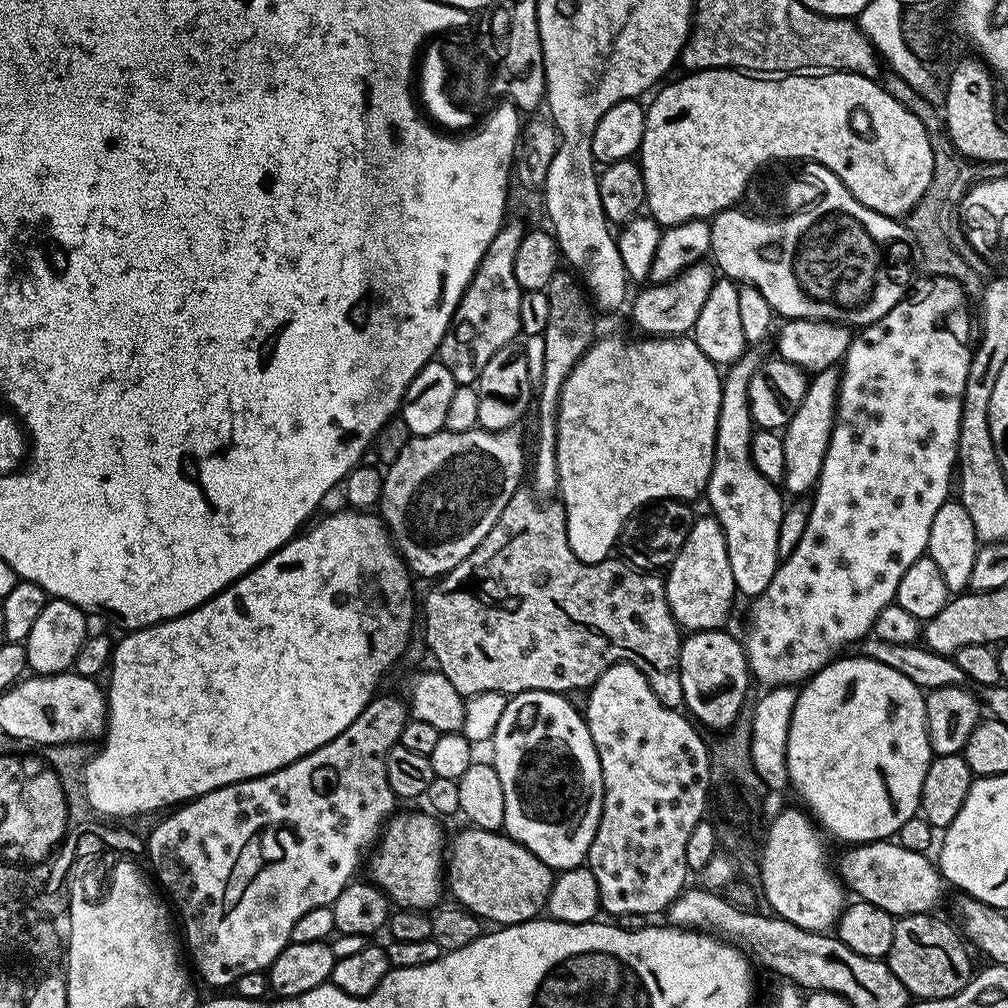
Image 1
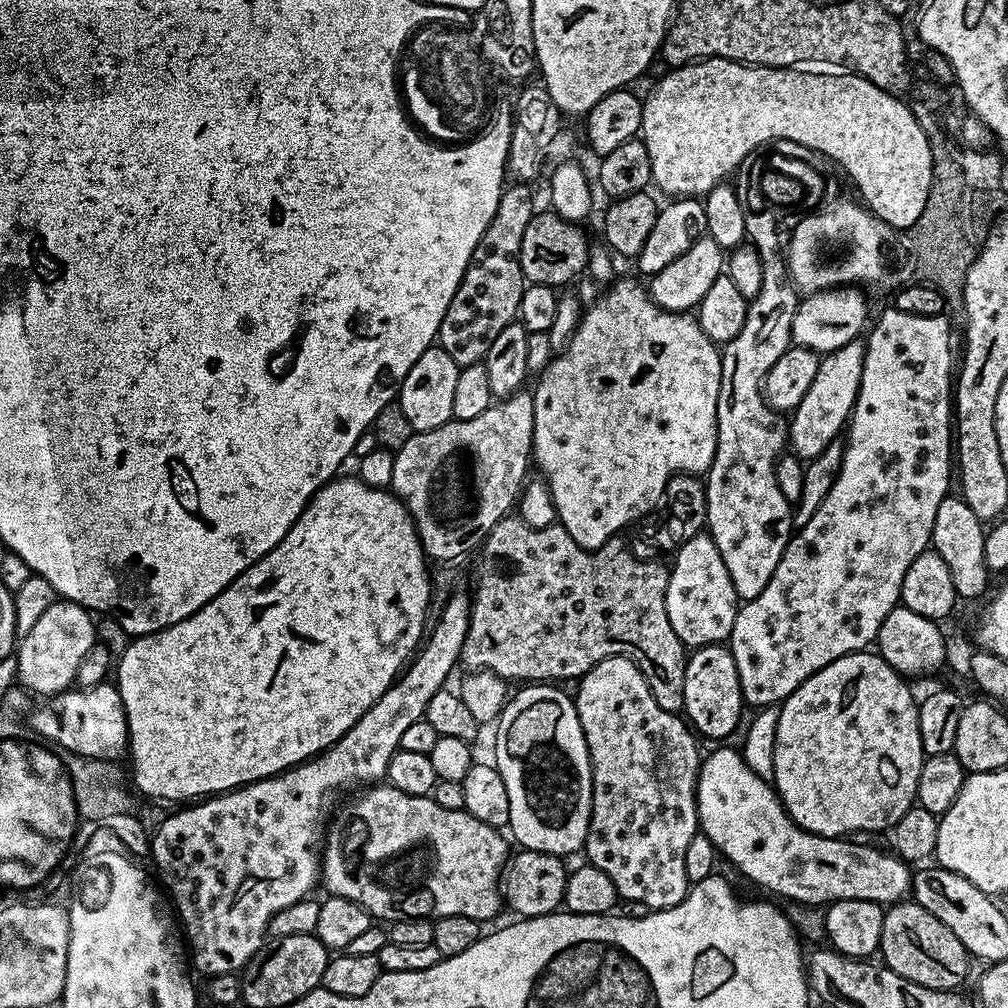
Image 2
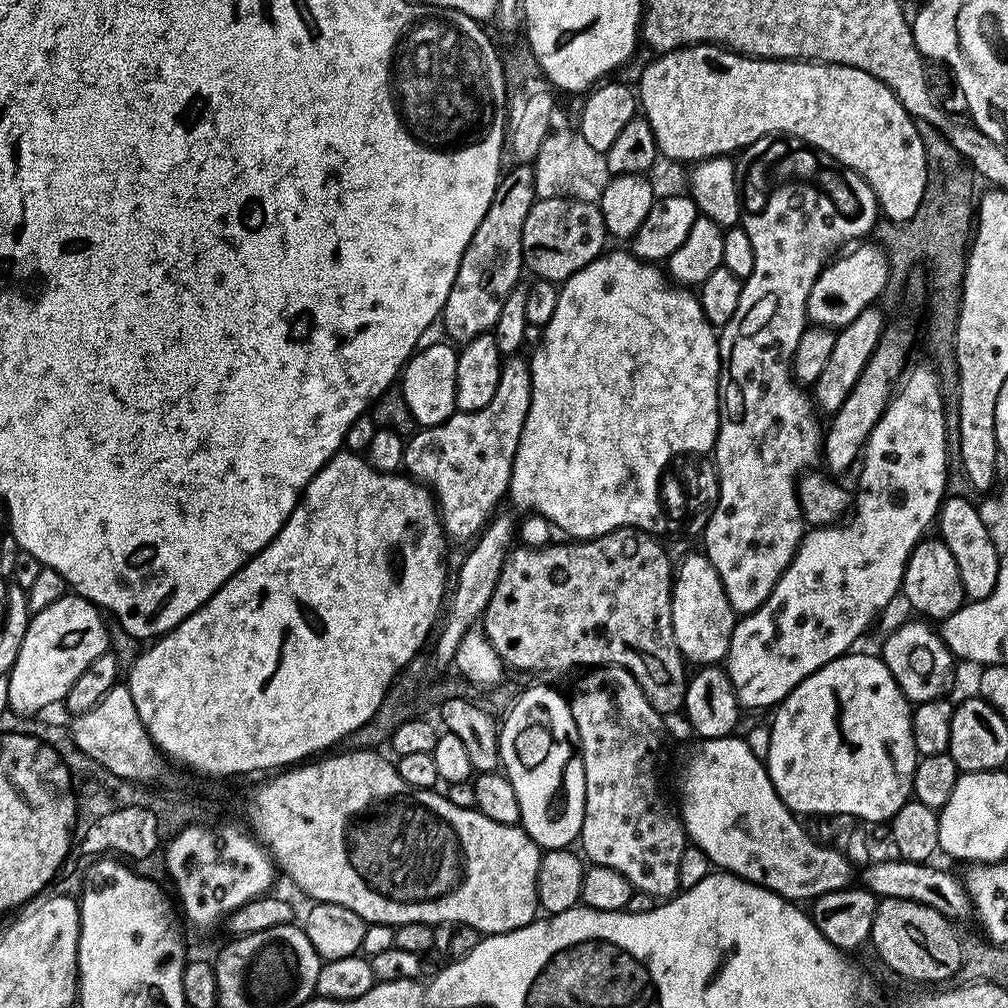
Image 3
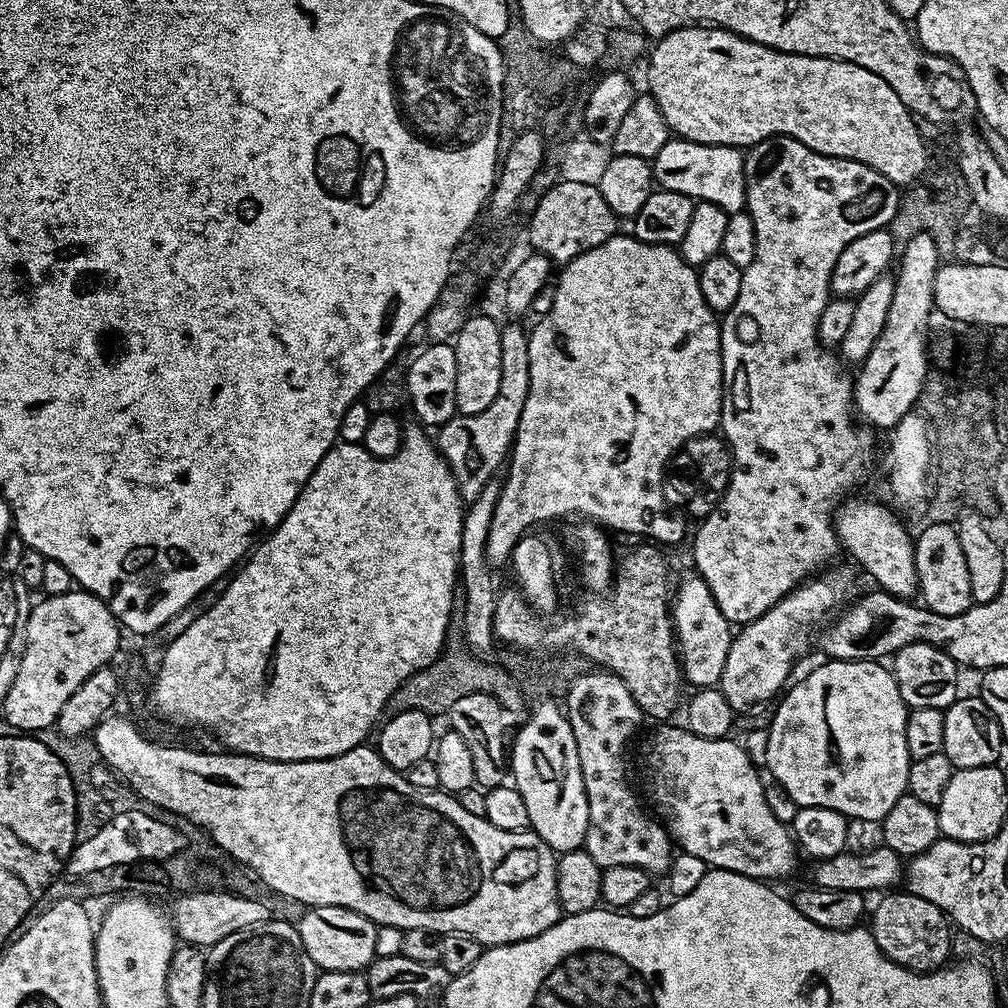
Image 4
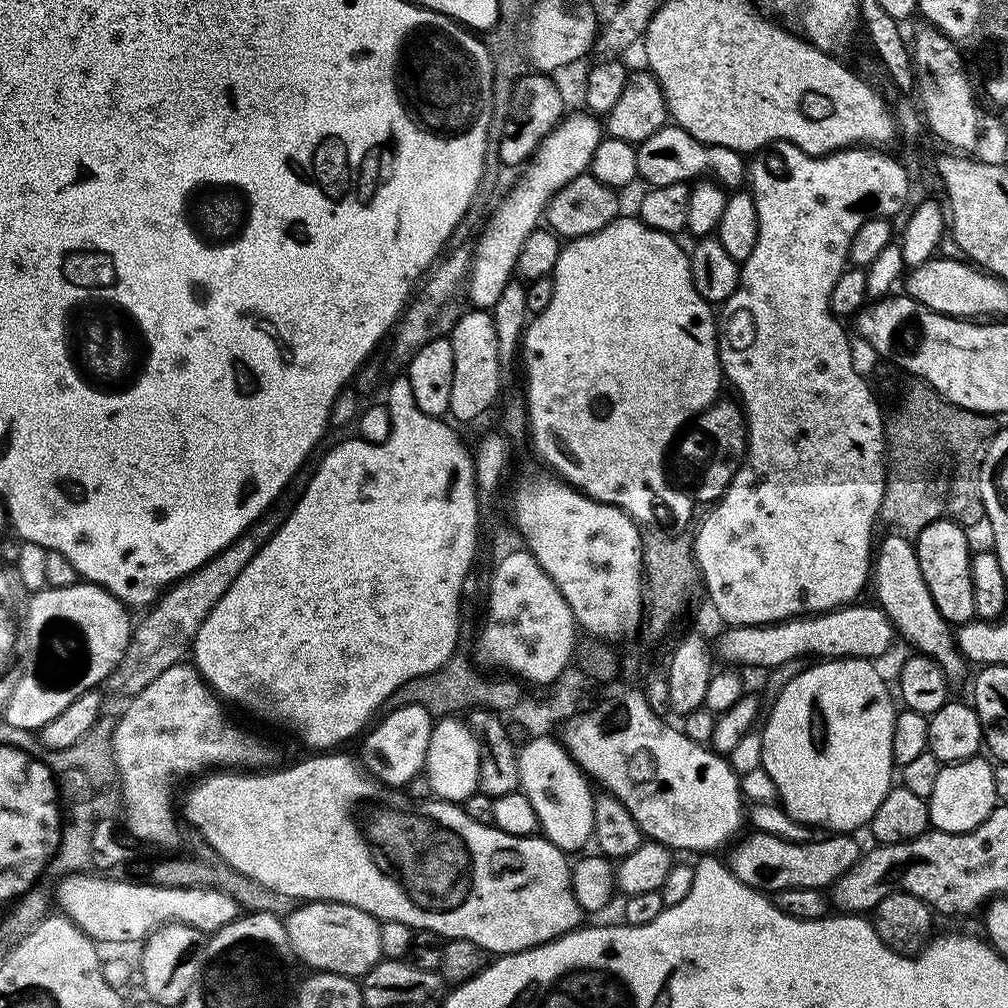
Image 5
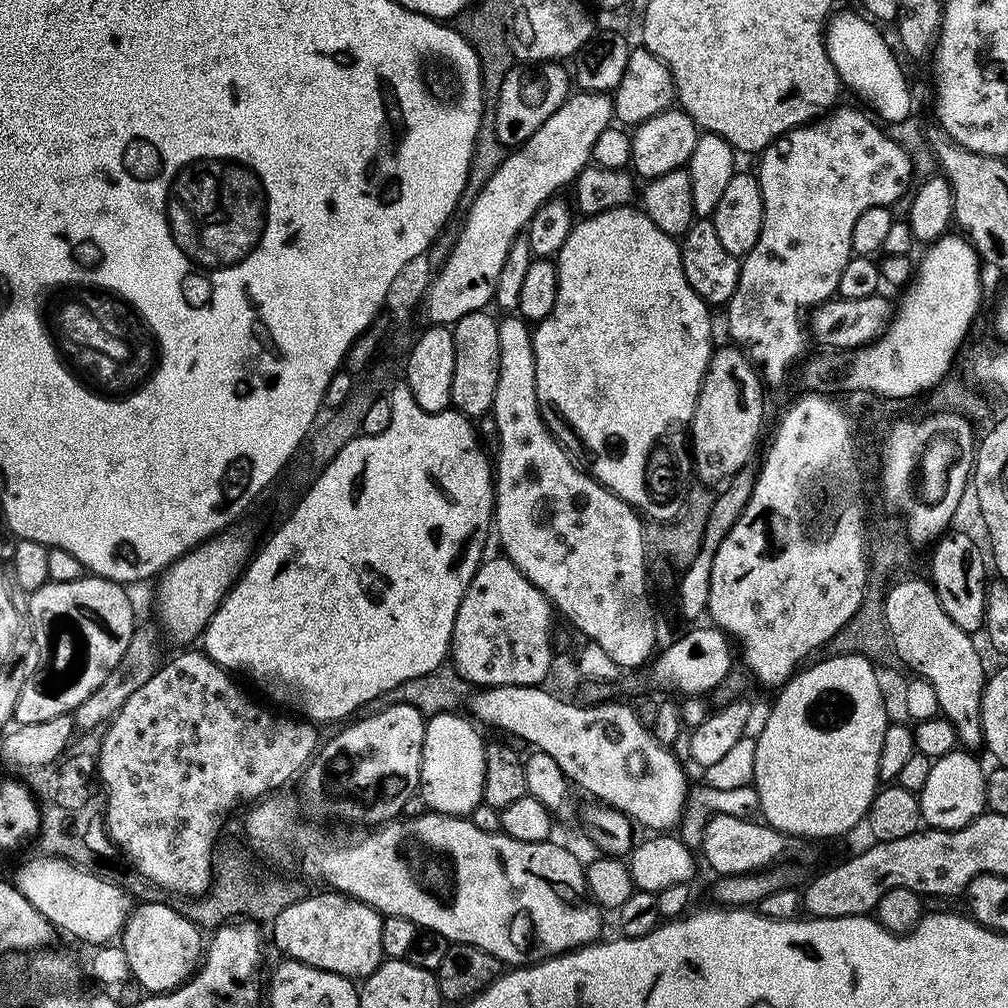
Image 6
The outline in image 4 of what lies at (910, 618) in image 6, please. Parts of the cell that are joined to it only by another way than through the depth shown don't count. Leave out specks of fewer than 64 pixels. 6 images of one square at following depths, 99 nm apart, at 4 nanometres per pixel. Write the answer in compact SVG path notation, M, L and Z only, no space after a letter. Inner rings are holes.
M843 499L834 508L836 539L872 575L877 589L891 596L912 598L917 595L916 546L913 533L904 529L897 513L887 503L875 504L872 500Z

